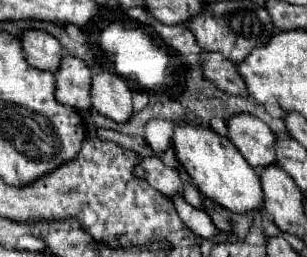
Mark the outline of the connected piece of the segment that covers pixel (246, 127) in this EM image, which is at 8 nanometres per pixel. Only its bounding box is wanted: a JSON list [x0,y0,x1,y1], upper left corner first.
[228,115,276,169]

